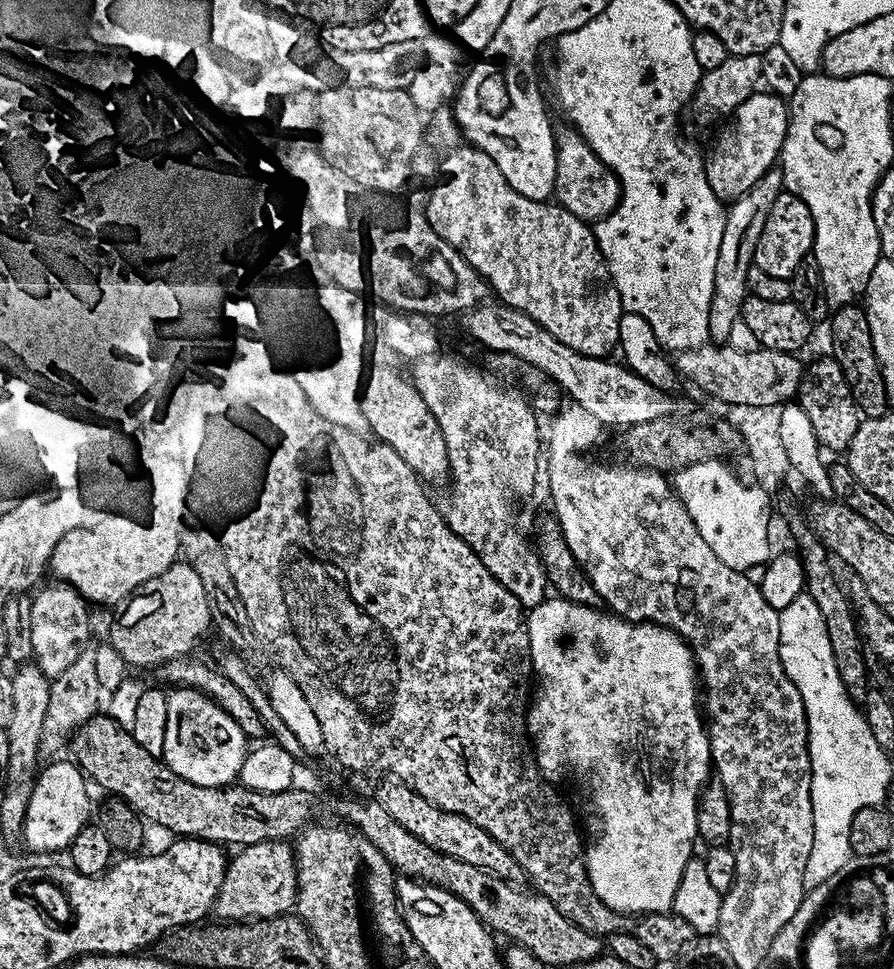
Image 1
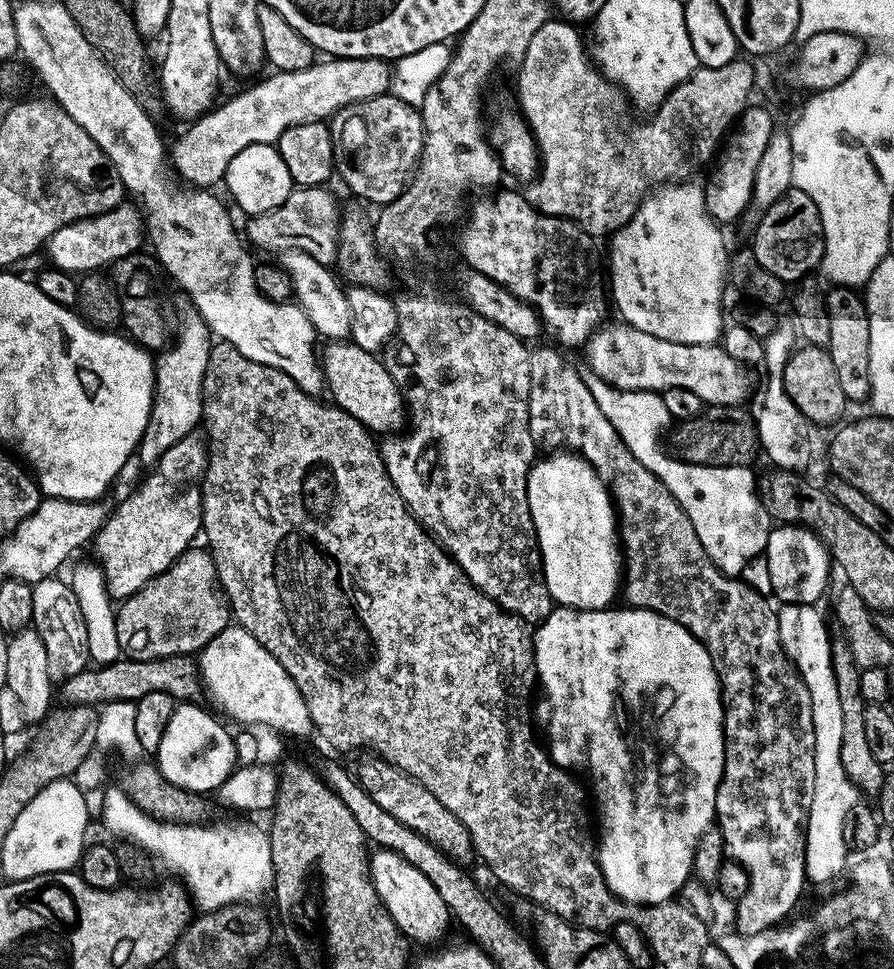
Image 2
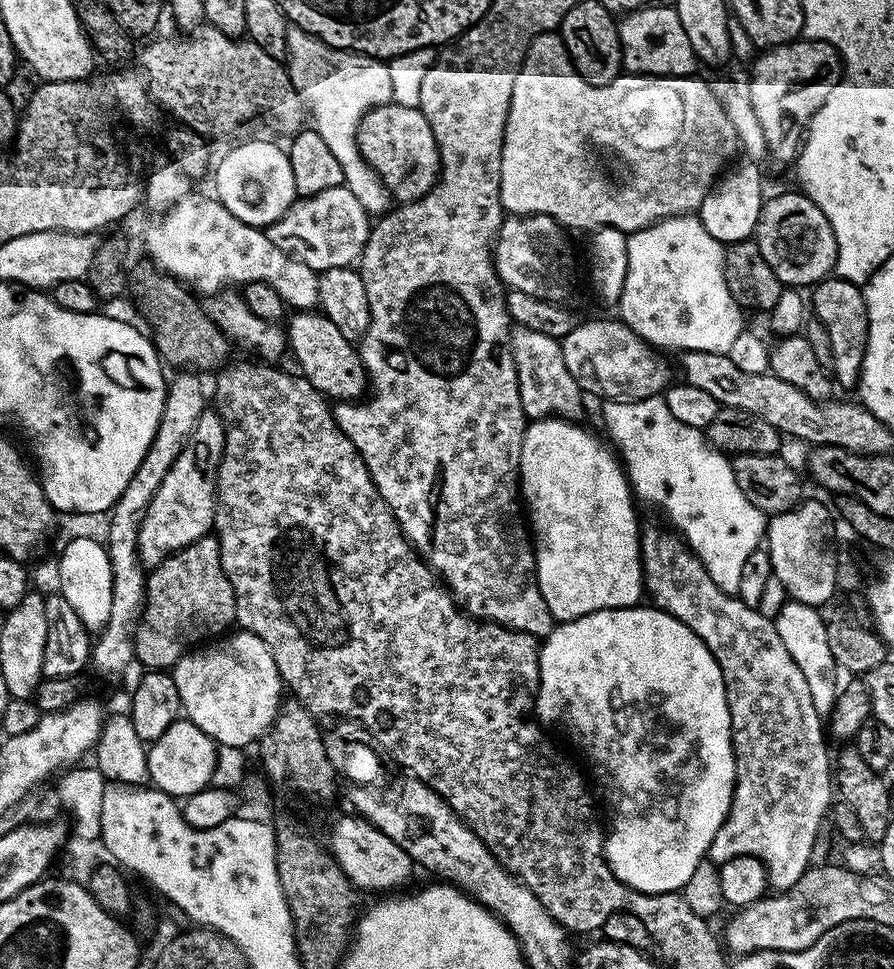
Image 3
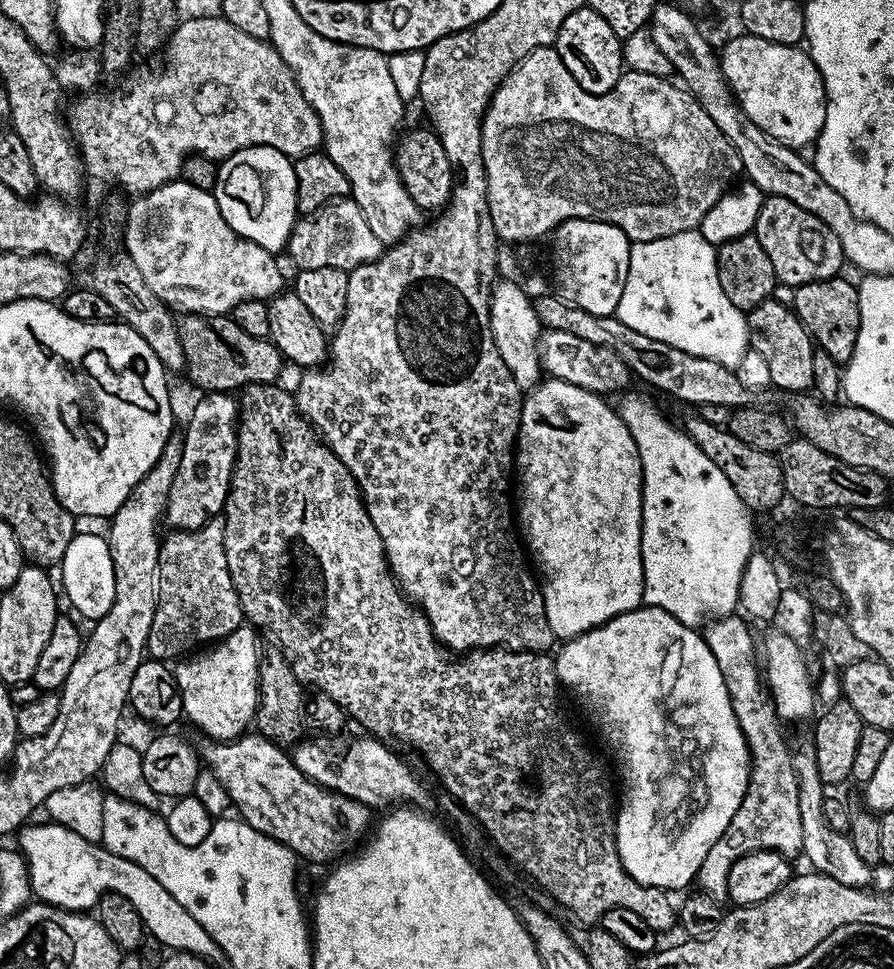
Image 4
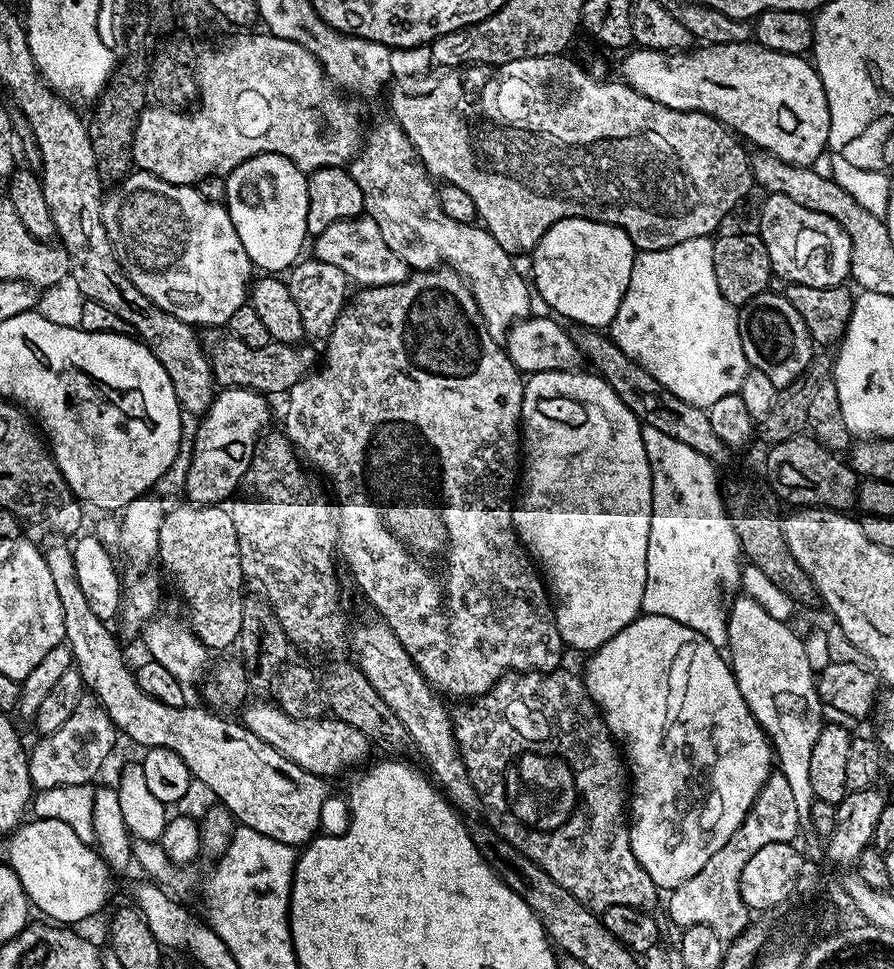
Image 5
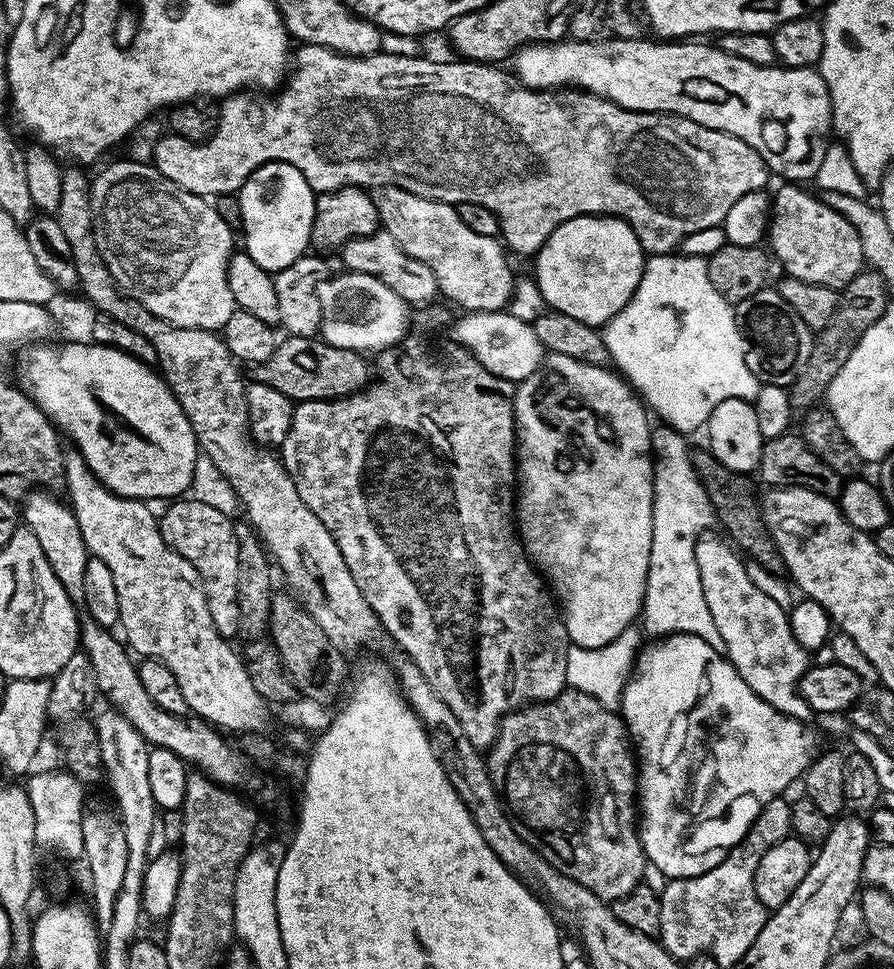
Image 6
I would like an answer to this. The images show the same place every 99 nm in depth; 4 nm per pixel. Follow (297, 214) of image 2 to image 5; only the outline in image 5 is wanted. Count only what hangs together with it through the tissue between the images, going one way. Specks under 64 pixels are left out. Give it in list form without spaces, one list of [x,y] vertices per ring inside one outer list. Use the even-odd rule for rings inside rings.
[[[366,214],[349,220],[339,220],[332,226],[326,226],[322,234],[314,237],[316,244],[315,259],[330,262],[330,266],[338,266],[345,272],[349,281],[357,285],[372,288],[374,286],[390,286],[394,282],[402,282],[410,275],[408,263],[400,260],[390,246],[382,239],[382,230],[378,230],[378,222],[374,222]]]

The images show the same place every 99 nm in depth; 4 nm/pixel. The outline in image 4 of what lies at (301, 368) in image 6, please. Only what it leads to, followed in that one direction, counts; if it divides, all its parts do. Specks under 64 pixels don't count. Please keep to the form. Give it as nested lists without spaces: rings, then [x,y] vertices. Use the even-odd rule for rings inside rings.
[[[190,312],[179,317],[176,329],[178,338],[182,338],[184,372],[200,387],[201,393],[232,394],[247,388],[249,384],[274,384],[281,379],[280,371],[286,368],[286,361],[278,350],[278,346],[274,346],[267,338],[254,338],[254,334],[246,334],[246,330],[242,330],[242,326],[238,326],[238,322],[234,322],[231,315],[199,316],[197,312]]]

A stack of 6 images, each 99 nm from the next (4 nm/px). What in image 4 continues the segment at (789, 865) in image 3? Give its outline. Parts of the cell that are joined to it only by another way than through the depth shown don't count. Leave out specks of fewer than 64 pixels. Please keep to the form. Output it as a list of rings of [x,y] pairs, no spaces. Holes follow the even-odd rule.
[[[739,615],[722,616],[711,623],[703,629],[702,635],[718,662],[718,670],[722,670],[732,709],[748,743],[748,753],[752,755],[752,769],[742,806],[738,806],[734,818],[730,818],[730,826],[726,826],[722,838],[710,846],[710,854],[706,854],[704,863],[727,866],[737,854],[760,852],[764,848],[789,858],[795,857],[795,852],[797,855],[802,849],[802,810],[798,804],[794,752],[784,741],[784,732],[780,729],[781,717],[762,679],[758,640],[748,629],[749,621]]]

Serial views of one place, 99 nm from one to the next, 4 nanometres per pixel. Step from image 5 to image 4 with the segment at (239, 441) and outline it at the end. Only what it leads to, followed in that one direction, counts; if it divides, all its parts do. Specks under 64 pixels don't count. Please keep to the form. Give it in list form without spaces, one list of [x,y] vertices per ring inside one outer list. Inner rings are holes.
[[[205,392],[199,398],[201,400],[192,408],[188,429],[182,432],[182,463],[178,465],[178,474],[174,474],[174,486],[170,486],[168,505],[164,511],[164,520],[172,530],[201,528],[206,522],[217,519],[224,511],[224,503],[232,485],[232,472],[236,469],[237,397],[226,392]]]

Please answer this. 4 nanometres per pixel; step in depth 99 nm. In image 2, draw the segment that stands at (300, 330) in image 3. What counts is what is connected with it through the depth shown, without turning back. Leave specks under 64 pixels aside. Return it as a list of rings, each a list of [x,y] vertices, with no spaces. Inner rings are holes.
[[[334,340],[325,343],[322,348],[322,371],[327,395],[335,407],[341,408],[346,414],[350,414],[355,420],[373,434],[396,434],[405,427],[406,405],[404,393],[394,382],[394,378],[388,372],[388,364],[379,360],[376,352],[362,350],[362,346],[353,344],[348,340]]]

